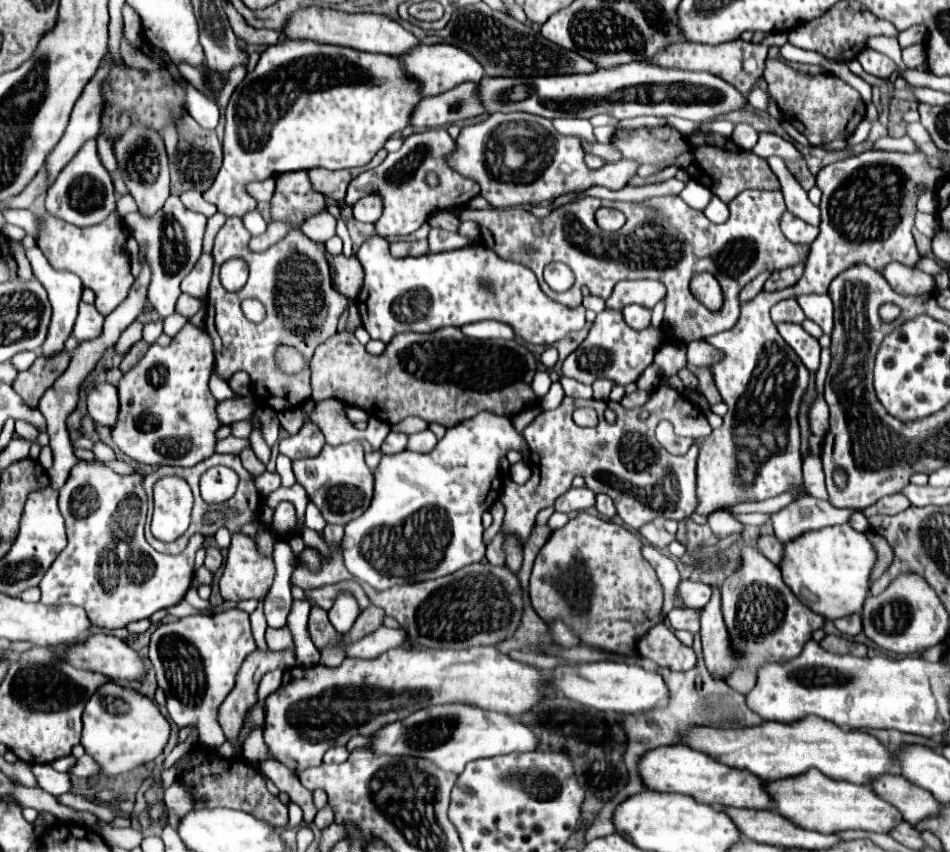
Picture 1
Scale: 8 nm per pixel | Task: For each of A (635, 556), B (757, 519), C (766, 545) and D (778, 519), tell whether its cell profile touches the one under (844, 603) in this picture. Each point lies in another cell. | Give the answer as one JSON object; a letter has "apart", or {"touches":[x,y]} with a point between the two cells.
{"A":"apart","B":"apart","C":{"touches":[784,554]},"D":{"touches":[816,529]}}

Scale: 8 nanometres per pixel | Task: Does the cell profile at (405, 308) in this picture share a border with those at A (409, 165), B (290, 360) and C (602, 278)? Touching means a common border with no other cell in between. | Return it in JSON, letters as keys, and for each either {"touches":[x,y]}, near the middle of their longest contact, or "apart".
{"A":{"touches":[383,236]},"B":{"touches":[423,332]},"C":{"touches":[537,280]}}

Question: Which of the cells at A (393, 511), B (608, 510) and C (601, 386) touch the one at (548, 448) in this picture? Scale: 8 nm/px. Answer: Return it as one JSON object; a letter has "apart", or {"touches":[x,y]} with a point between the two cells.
{"A":{"touches":[500,490]},"B":{"touches":[609,498]},"C":{"touches":[599,399]}}

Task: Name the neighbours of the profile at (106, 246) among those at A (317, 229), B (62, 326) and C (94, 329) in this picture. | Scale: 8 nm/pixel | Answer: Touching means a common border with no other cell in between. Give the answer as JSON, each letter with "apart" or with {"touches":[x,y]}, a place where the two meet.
{"A":"apart","B":{"touches":[60,268]},"C":{"touches":[98,310]}}

